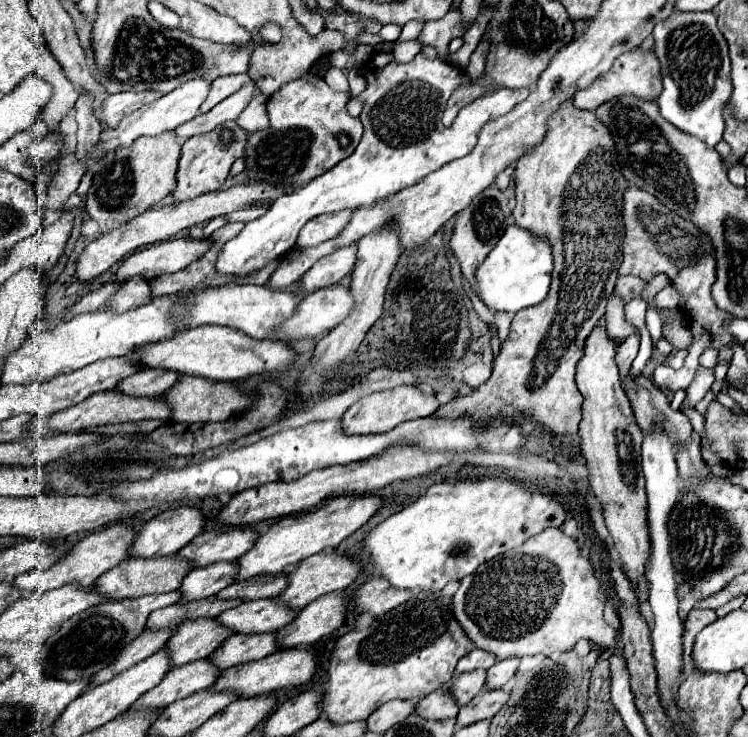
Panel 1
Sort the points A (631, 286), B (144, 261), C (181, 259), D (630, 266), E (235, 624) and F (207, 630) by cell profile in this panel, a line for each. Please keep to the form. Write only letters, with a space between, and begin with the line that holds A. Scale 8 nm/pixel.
A
B C
D
E
F

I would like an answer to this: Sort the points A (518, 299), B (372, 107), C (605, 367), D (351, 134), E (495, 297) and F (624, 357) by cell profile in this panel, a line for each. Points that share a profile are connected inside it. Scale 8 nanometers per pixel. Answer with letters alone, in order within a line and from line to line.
A E
B
C
D
F

